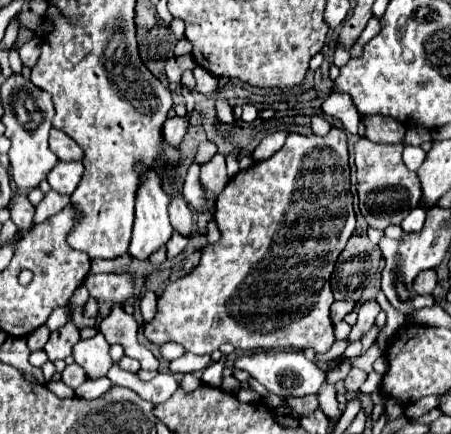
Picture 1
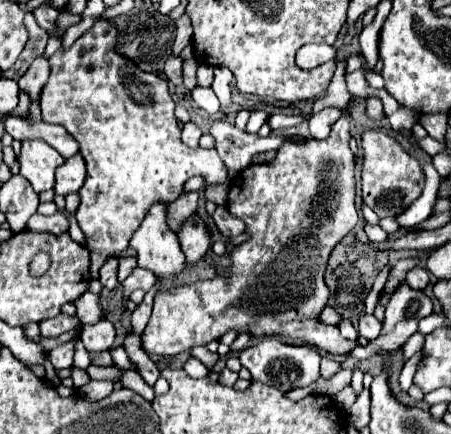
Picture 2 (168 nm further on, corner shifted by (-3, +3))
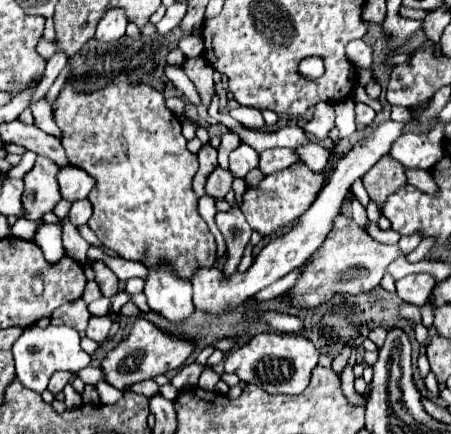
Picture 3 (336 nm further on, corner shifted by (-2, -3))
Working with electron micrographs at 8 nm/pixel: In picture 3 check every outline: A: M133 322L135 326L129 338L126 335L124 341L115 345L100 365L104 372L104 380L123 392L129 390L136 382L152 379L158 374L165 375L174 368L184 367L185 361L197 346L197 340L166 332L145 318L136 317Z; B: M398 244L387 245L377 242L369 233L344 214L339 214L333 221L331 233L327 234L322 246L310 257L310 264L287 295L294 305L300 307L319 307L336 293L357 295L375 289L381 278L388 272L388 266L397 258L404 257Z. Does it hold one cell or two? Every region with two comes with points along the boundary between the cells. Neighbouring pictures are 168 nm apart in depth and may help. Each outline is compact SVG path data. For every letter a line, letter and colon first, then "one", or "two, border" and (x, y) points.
A: one
B: one

